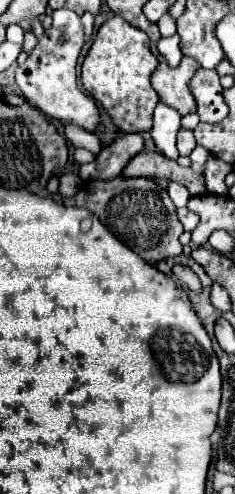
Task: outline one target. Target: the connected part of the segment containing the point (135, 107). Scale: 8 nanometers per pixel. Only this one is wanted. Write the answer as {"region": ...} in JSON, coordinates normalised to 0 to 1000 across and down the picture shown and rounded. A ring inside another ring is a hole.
{"region":[[[477,34],[417,59],[357,115],[340,160],[357,180],[443,217],[519,269],[621,269],[647,257],[647,225],[672,209],[672,192],[638,172],[638,152],[664,136],[672,119],[638,103],[630,71],[519,34]]]}

